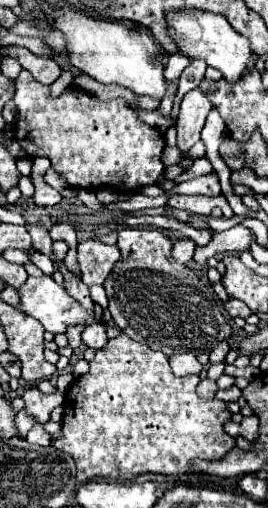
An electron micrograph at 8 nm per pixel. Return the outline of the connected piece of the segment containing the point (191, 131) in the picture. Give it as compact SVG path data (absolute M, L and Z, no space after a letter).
M194 88L192 92L188 92L180 104L180 114L176 122L176 132L178 132L176 146L184 156L184 160L180 162L184 170L190 170L192 166L192 160L188 160L188 150L200 140L200 130L212 108L214 108L212 102L200 88Z

